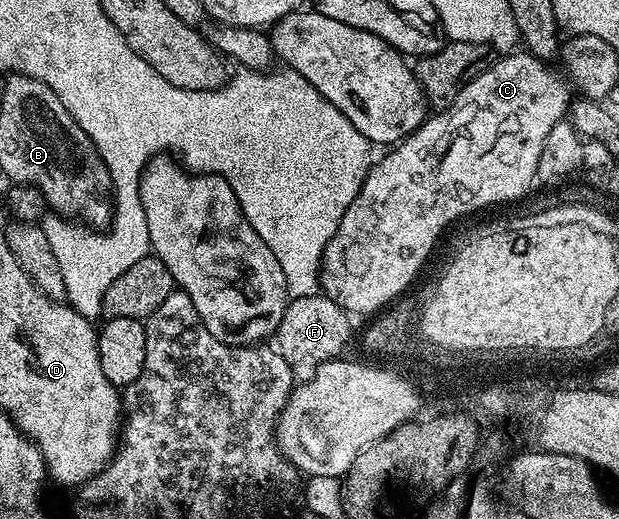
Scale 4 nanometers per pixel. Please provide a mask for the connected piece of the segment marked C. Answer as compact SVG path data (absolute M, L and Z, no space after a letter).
M506 53L501 57L495 58L486 70L479 73L475 79L470 80L462 86L462 92L456 97L453 107L447 107L431 114L426 122L419 125L415 131L407 135L401 143L391 146L390 151L382 160L375 162L371 166L370 172L366 174L364 185L360 193L348 205L332 241L322 254L322 270L320 272L320 291L336 305L340 305L351 316L366 315L373 316L375 313L383 310L387 305L394 302L403 294L402 291L418 275L418 270L426 263L426 258L430 255L430 250L434 247L434 242L442 235L442 230L449 225L453 219L458 219L461 215L466 215L469 211L478 211L481 207L490 207L493 203L506 203L509 199L518 199L522 194L525 196L531 190L530 186L535 186L538 178L538 162L540 161L540 149L544 149L544 137L552 133L552 125L567 118L572 102L572 94L566 88L566 83L550 68L551 64L547 60L538 58L537 55L521 53Z

